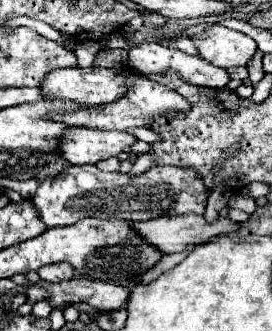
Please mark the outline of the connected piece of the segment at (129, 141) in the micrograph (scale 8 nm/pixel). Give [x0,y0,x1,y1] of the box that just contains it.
[61,127,137,165]

